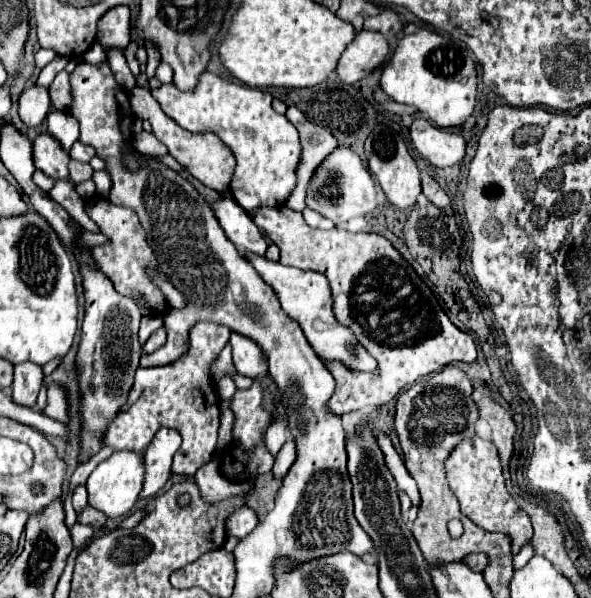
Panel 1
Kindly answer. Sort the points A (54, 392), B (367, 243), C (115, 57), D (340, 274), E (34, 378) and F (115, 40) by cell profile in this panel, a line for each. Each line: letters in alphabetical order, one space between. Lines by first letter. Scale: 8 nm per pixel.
A
B D
C
E
F

